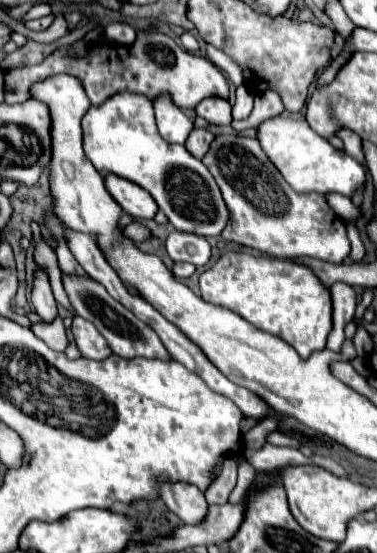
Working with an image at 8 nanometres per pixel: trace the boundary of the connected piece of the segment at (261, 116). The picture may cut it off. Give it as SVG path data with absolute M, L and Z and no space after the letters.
M267 91L267 93L255 97L255 109L253 109L251 117L245 119L245 121L233 121L231 127L235 131L253 129L253 127L259 127L263 121L281 115L283 111L285 109L283 109L283 101L279 101L279 95L275 91Z

